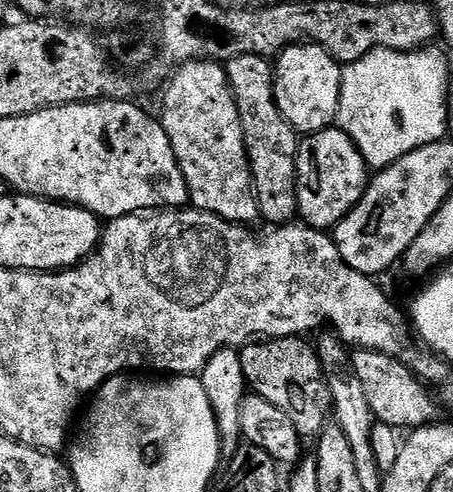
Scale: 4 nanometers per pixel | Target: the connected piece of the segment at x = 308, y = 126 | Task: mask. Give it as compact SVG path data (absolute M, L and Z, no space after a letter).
M315 44L286 46L279 51L276 60L274 97L284 119L295 131L301 130L304 136L318 130L329 129L337 121L340 112L341 63L337 62L323 46Z

